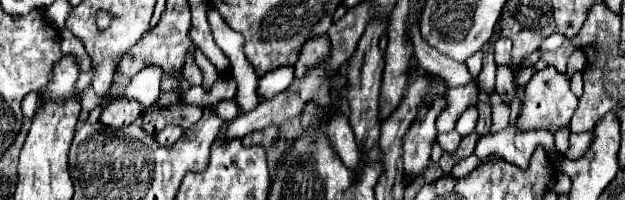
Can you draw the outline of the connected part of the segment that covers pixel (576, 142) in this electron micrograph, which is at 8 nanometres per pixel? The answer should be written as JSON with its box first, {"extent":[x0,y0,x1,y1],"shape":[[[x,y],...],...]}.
{"extent":[565,131,593,159],"shape":[[[593,131],[585,133],[571,133],[569,151],[565,153],[567,159],[581,159],[581,155],[589,153],[589,147],[593,145]]]}

